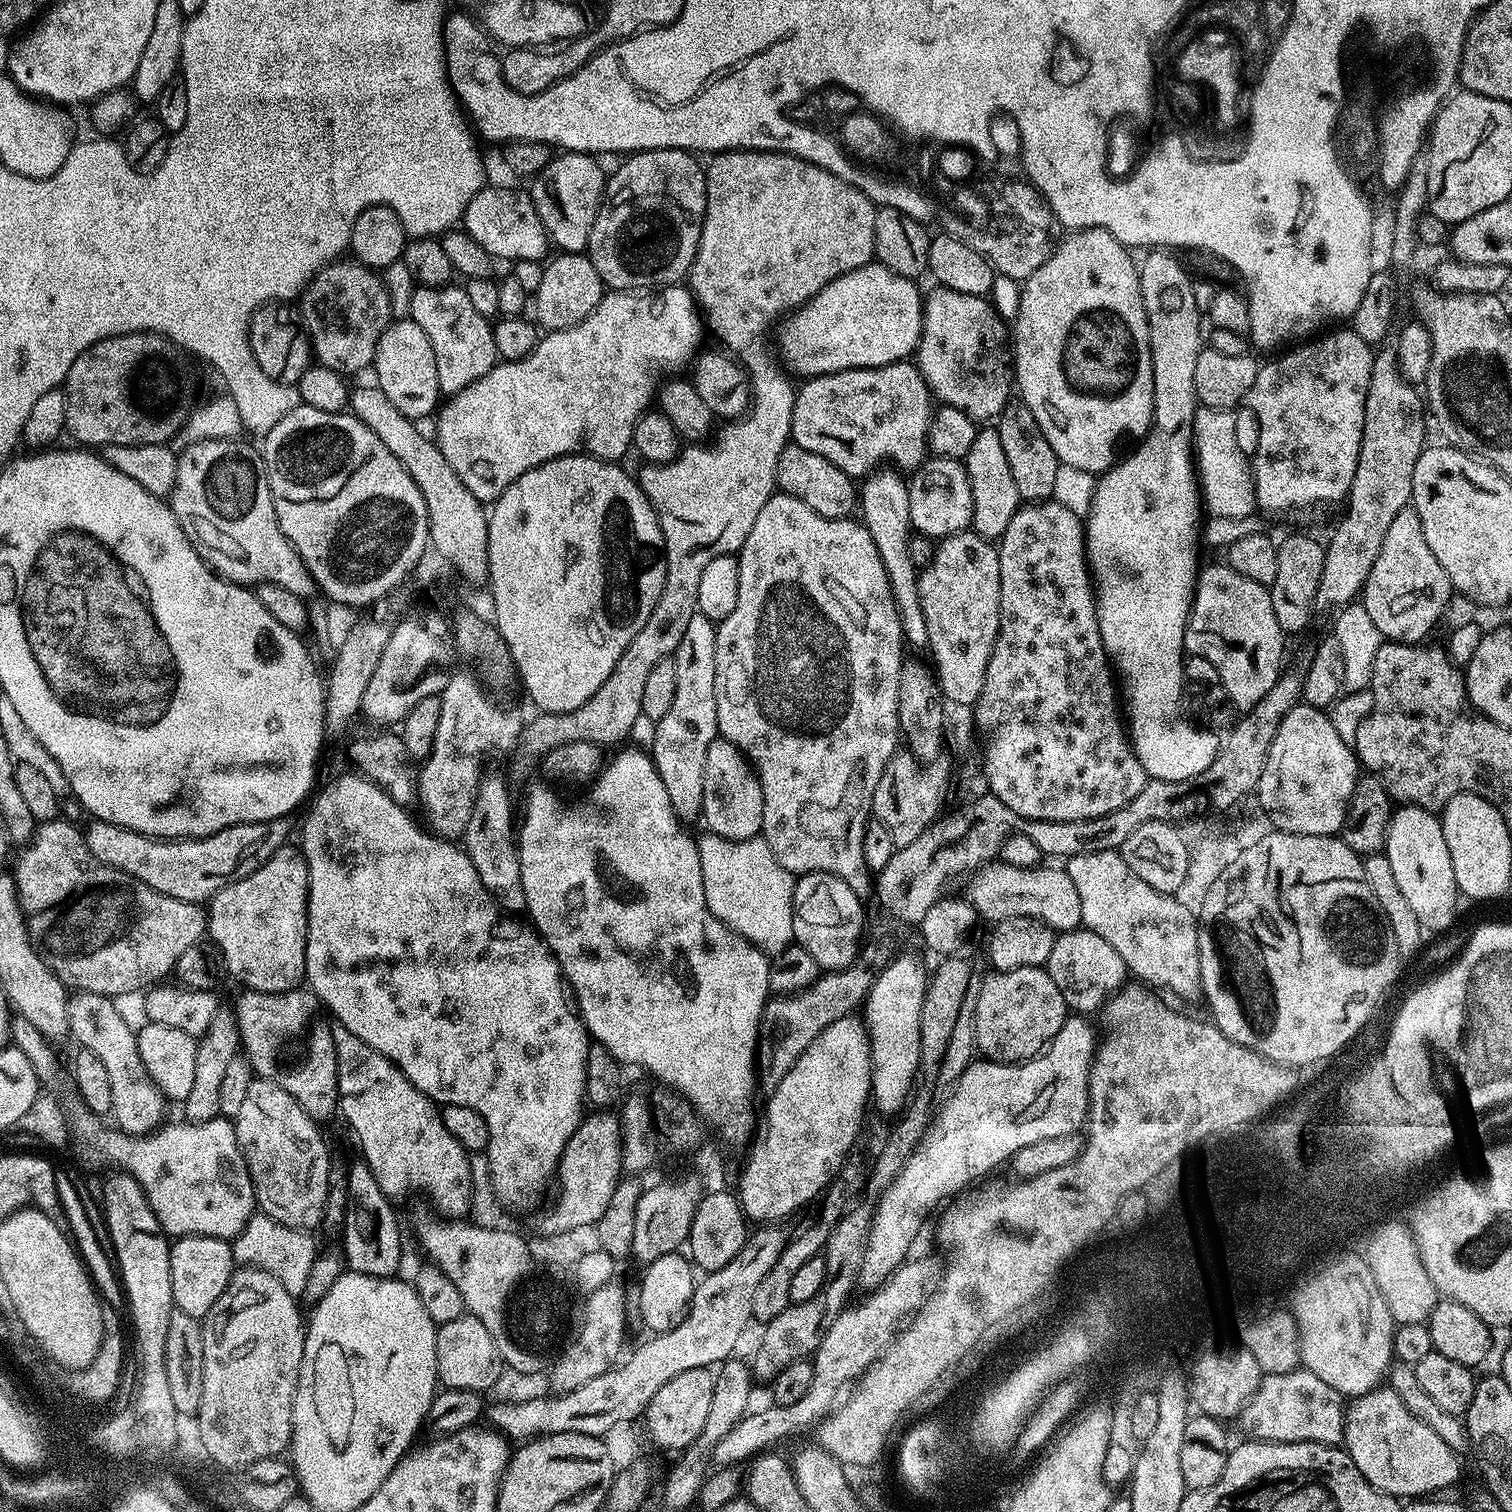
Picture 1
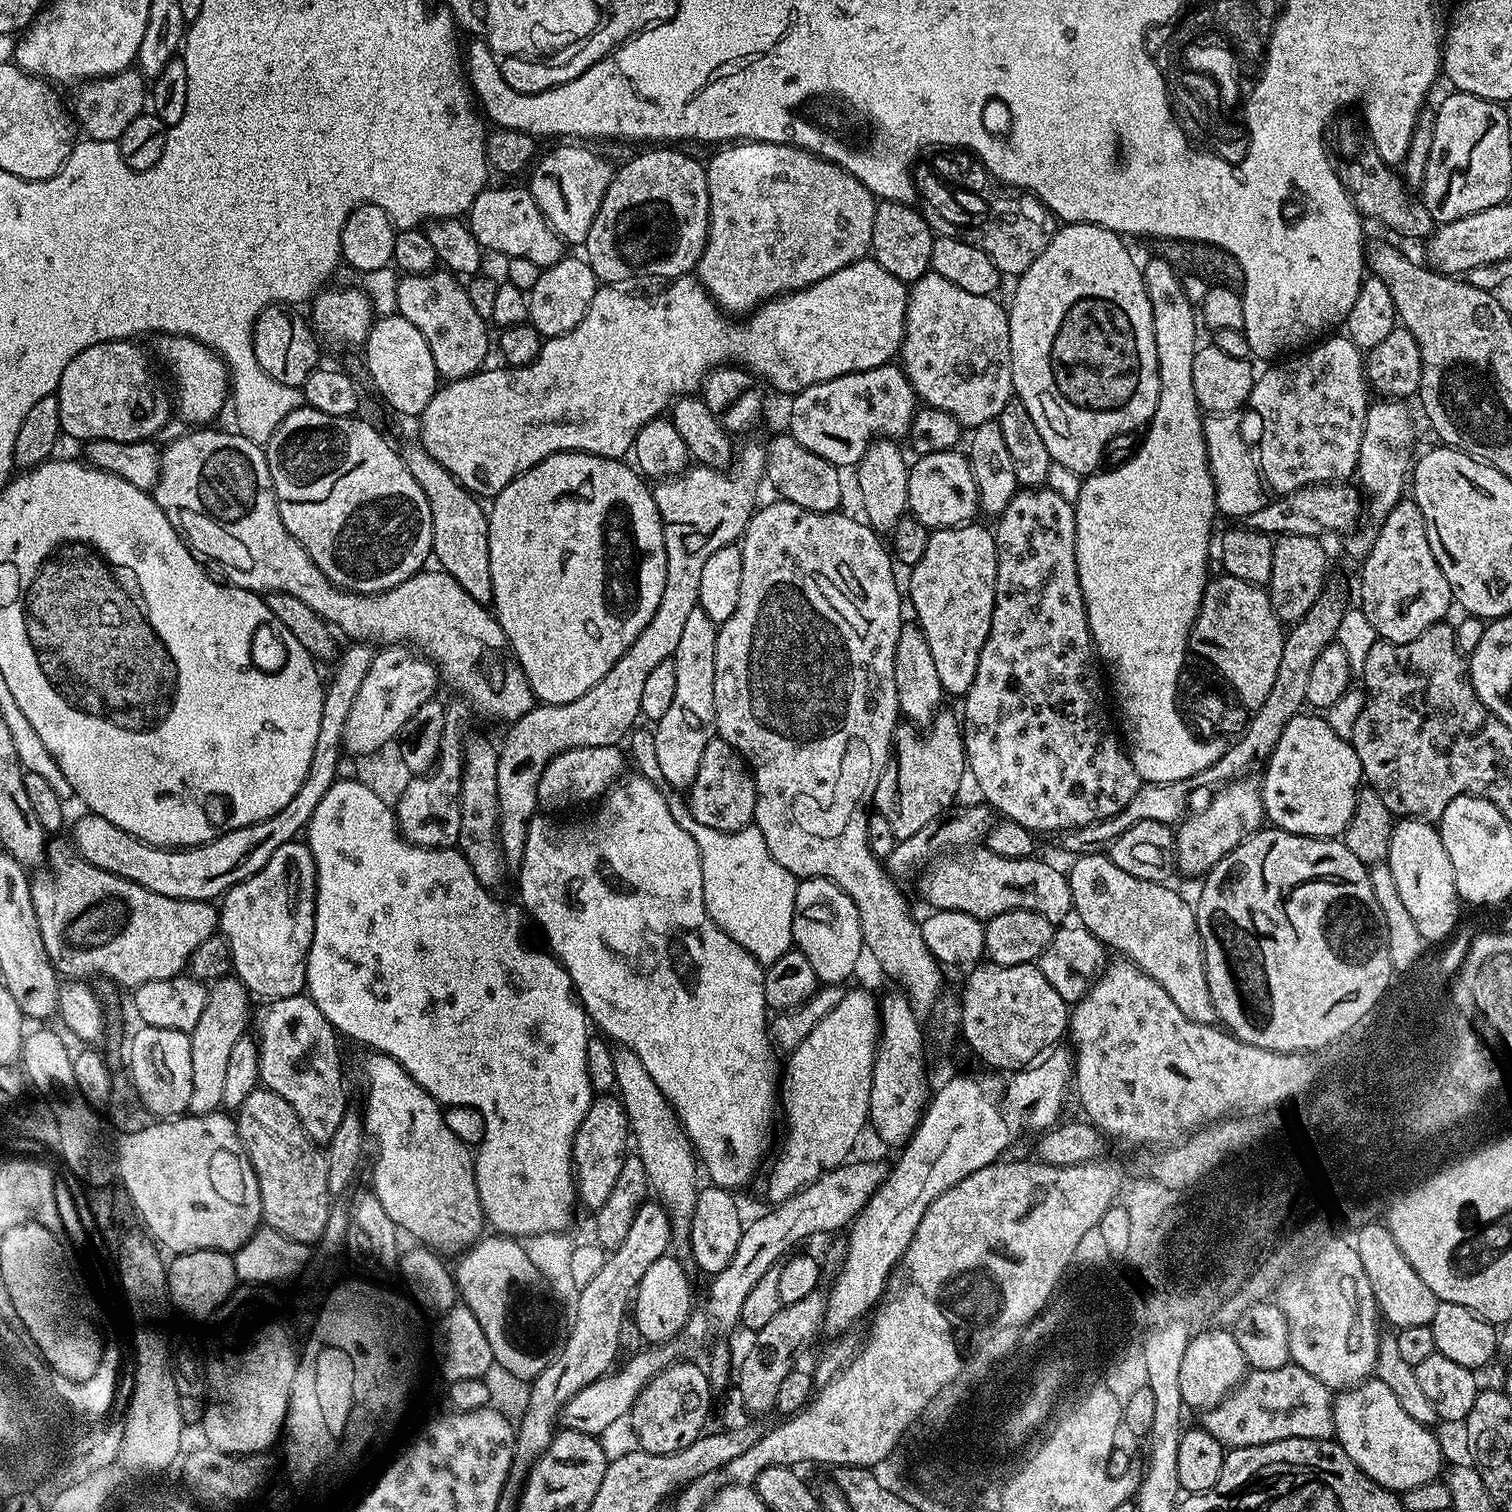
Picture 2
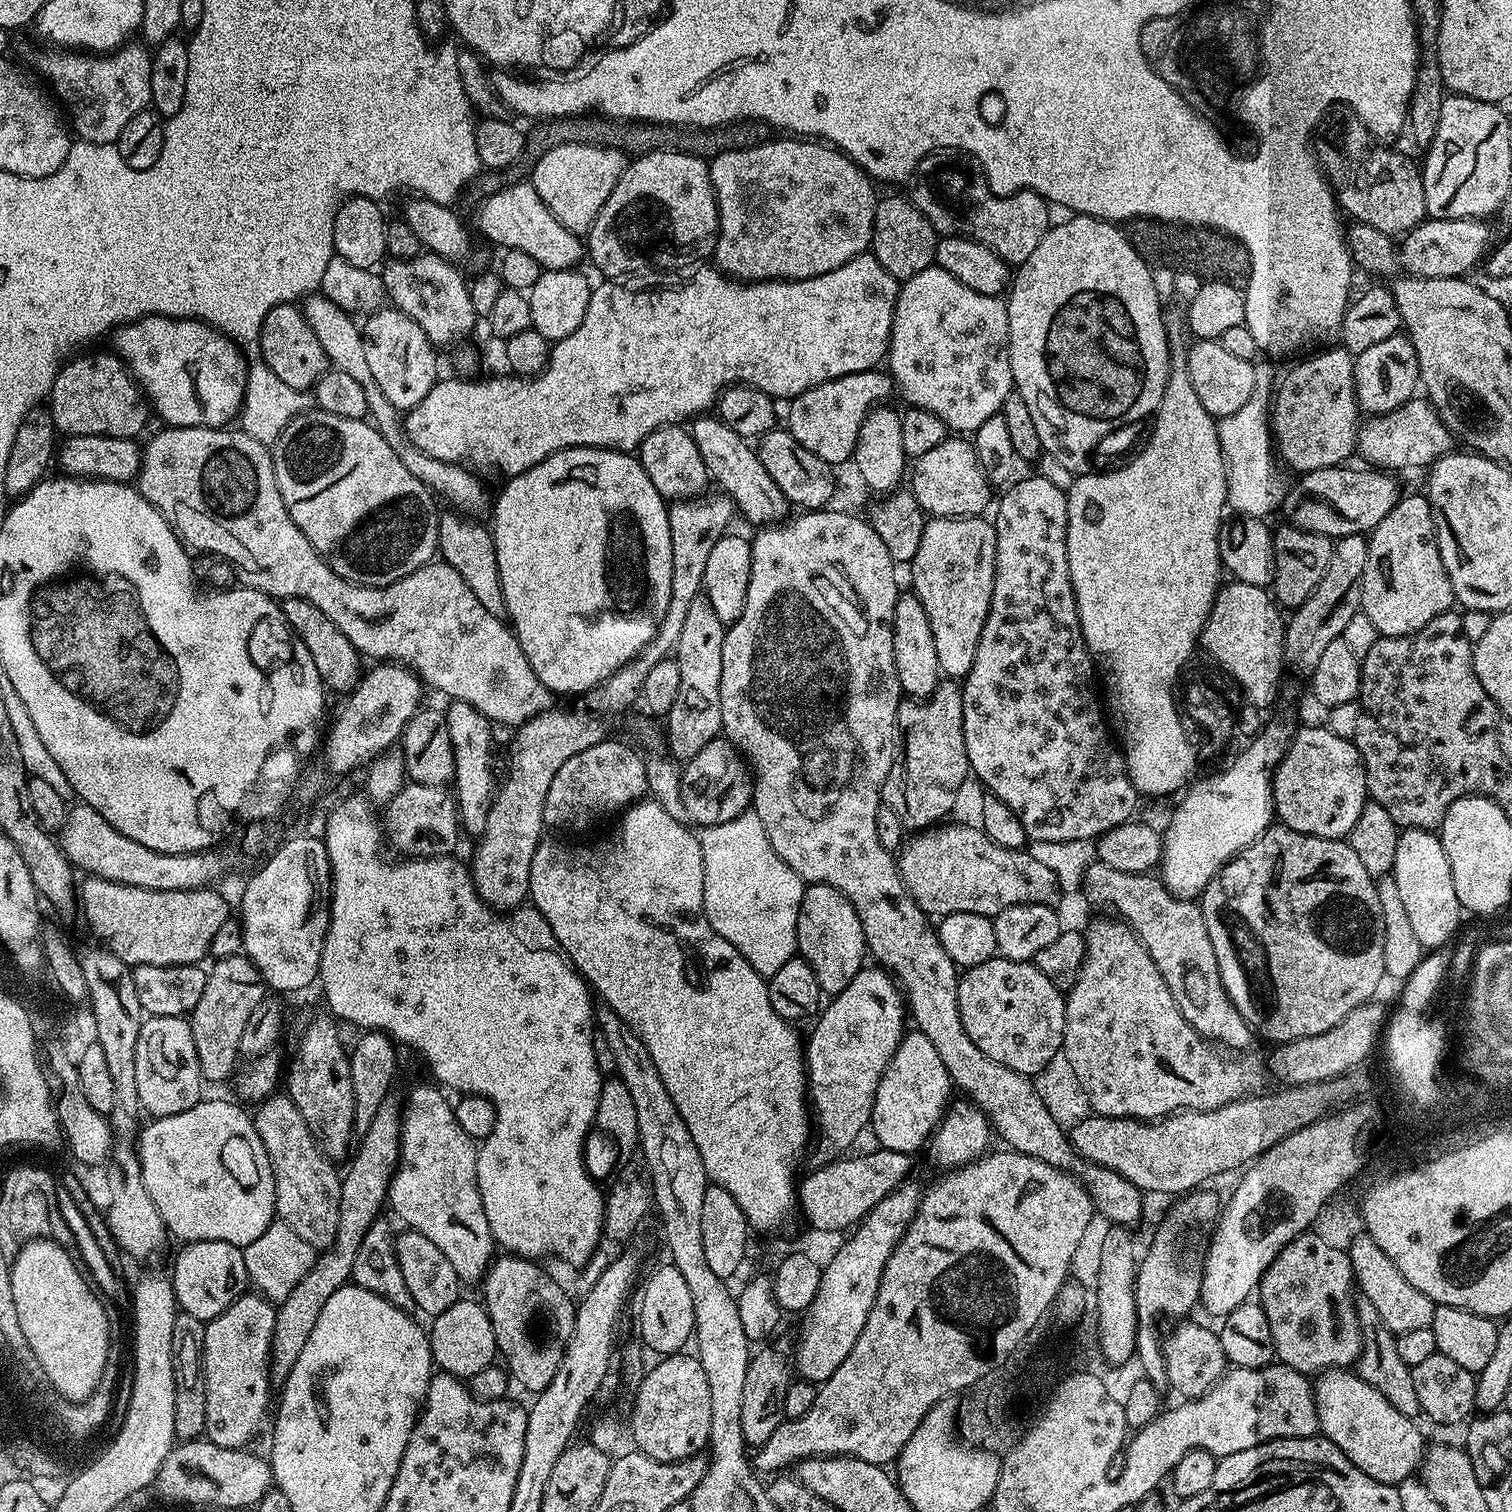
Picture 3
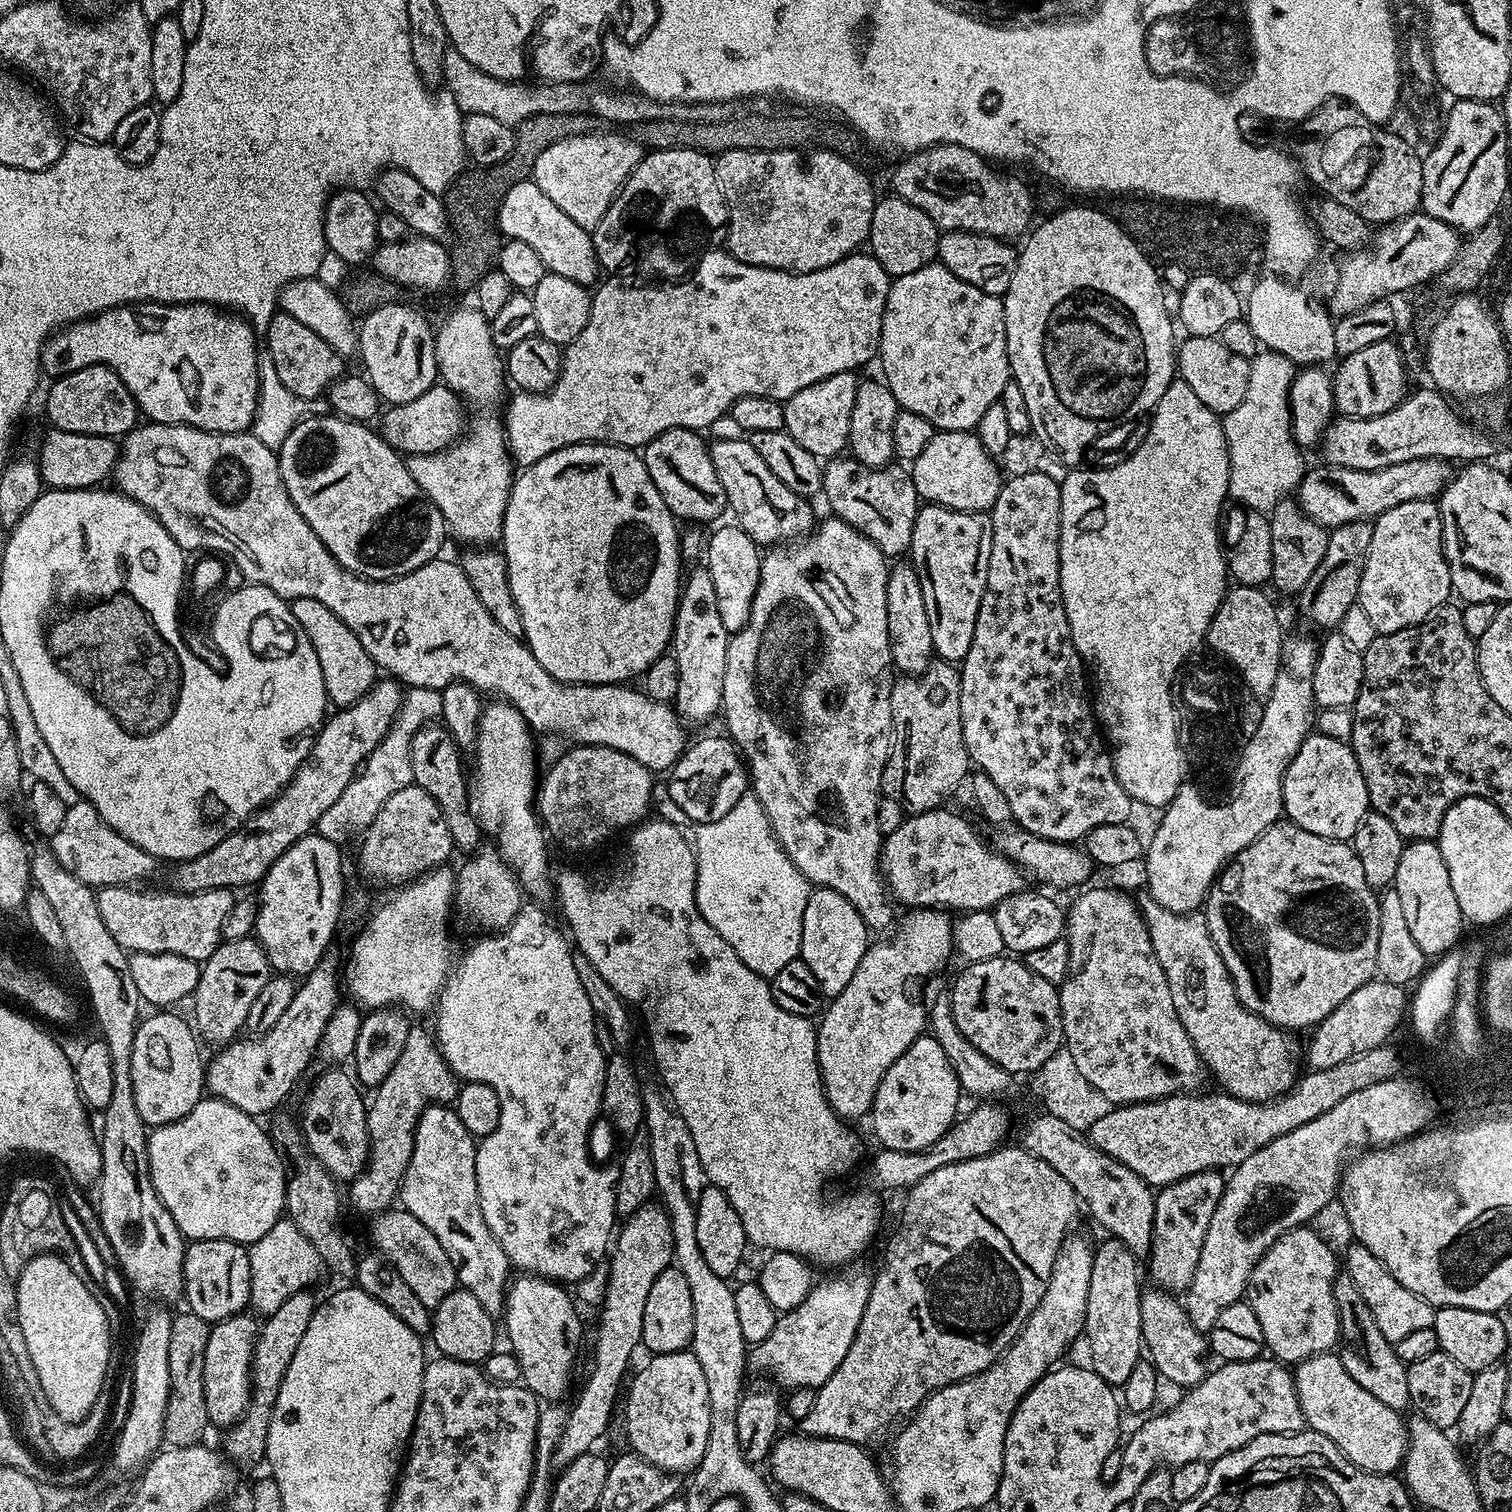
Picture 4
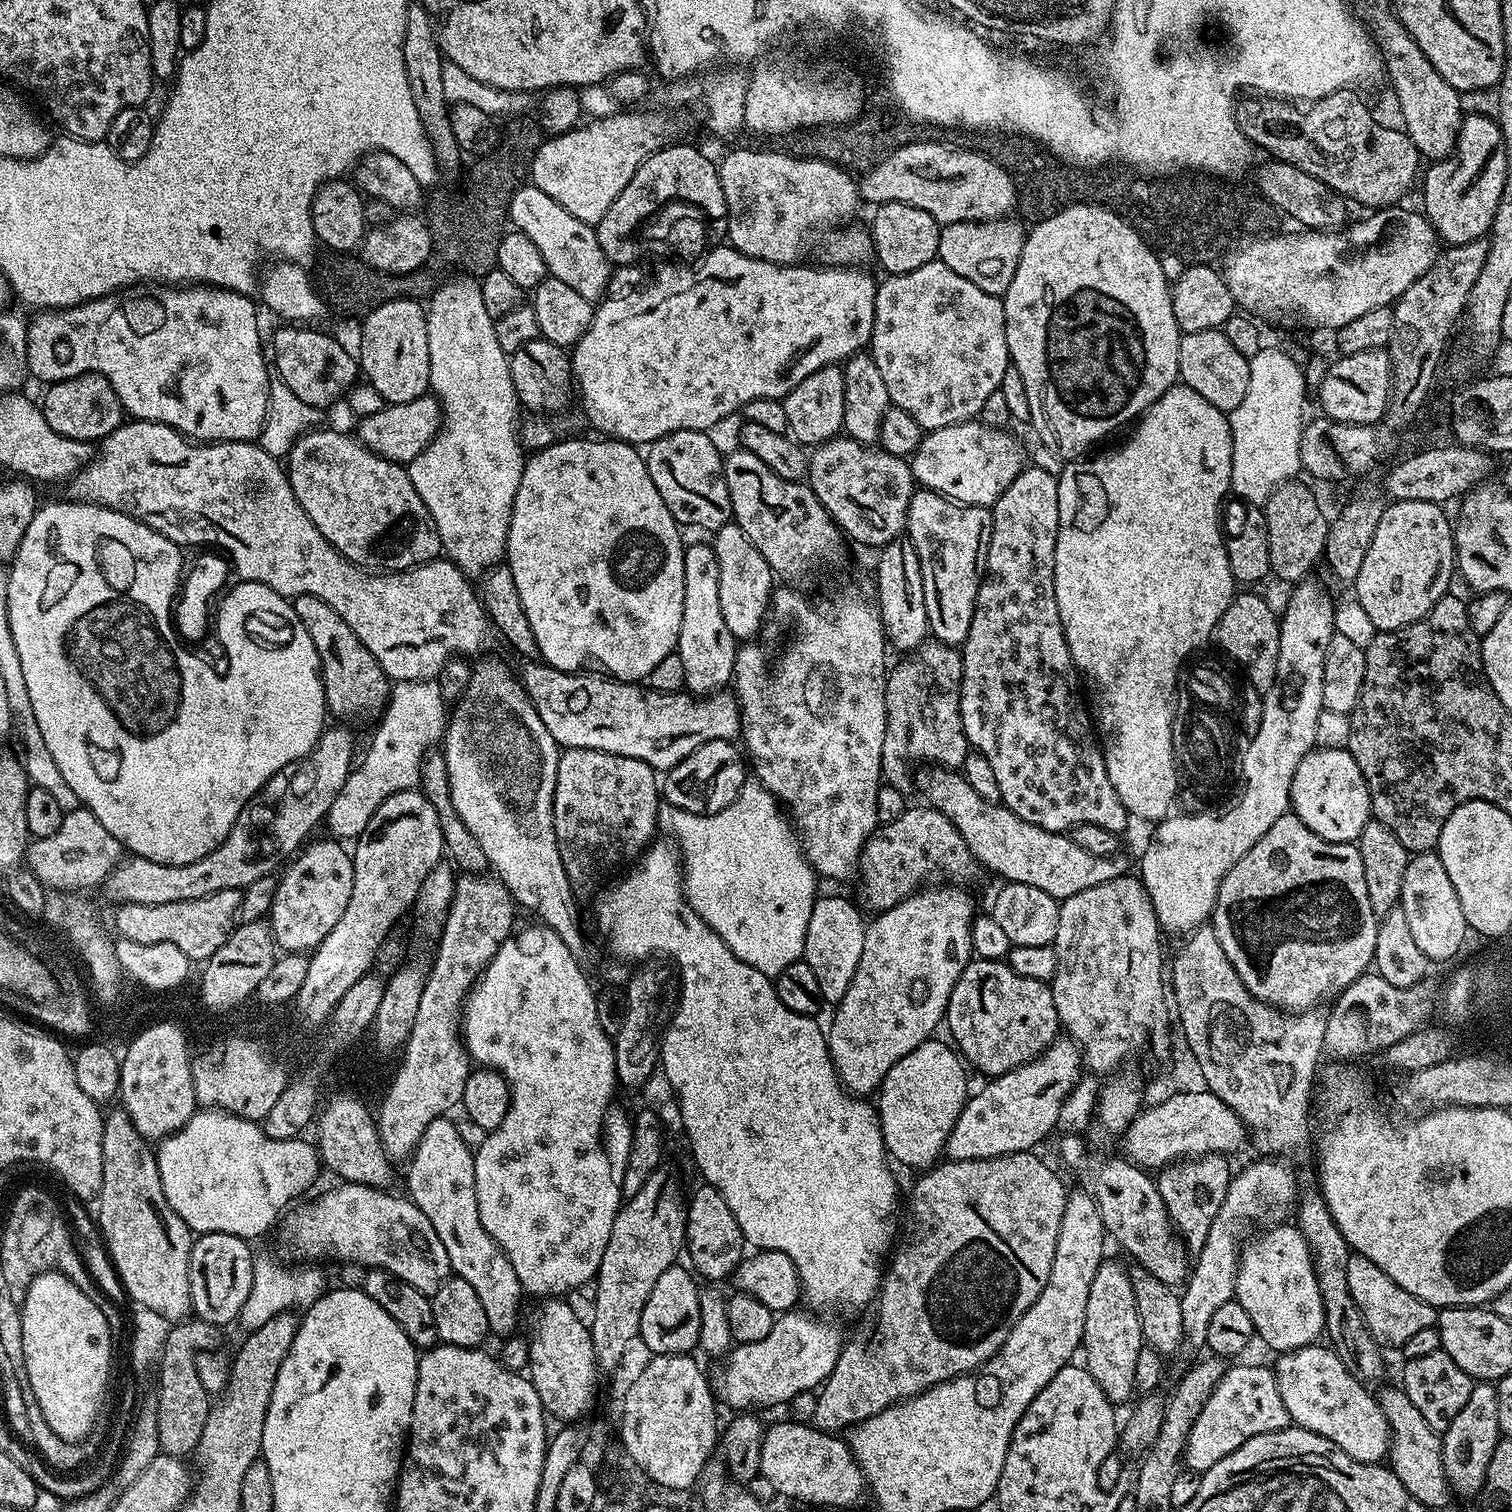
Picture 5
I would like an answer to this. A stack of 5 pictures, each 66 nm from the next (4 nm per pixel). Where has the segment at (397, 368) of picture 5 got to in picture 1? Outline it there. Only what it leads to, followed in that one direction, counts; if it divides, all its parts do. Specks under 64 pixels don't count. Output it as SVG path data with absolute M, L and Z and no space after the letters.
M411 318L397 319L388 325L382 338L378 338L374 361L375 372L376 387L380 388L382 394L386 394L386 398L390 398L390 402L394 402L394 406L398 406L398 410L402 410L402 414L409 420L420 422L423 416L430 415L429 417L431 417L437 411L442 400L442 393L438 386L438 366L434 362L434 350L430 350L430 338L426 338L426 334L422 334L422 326L415 324Z

